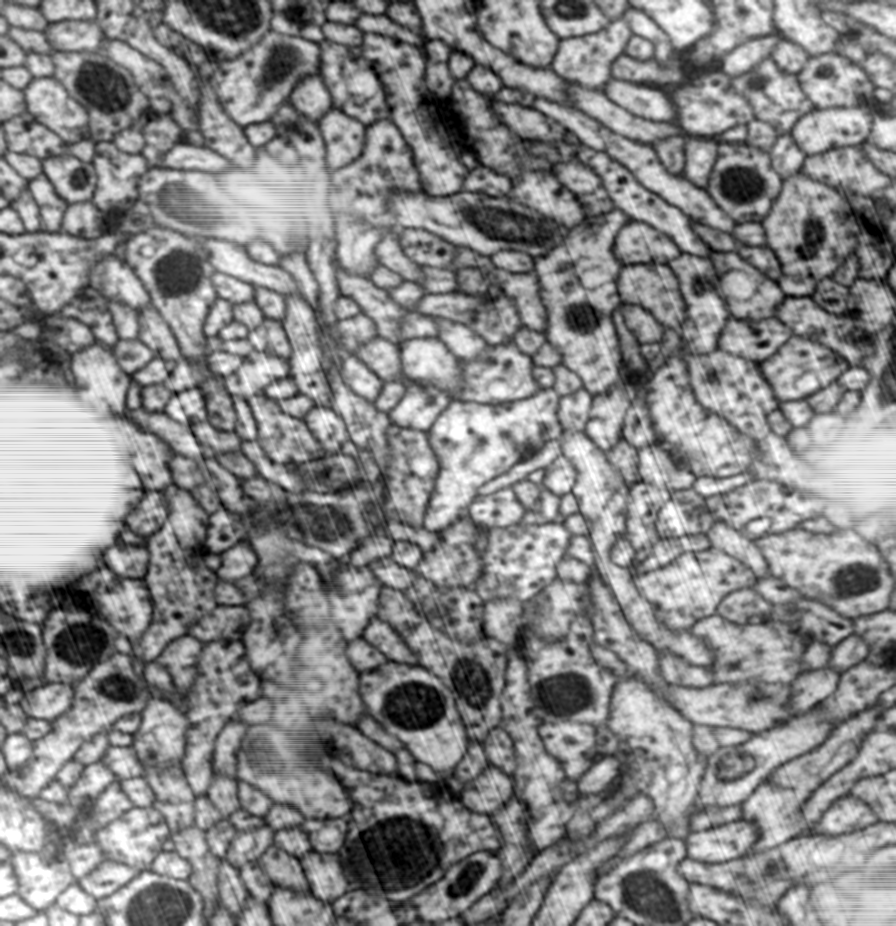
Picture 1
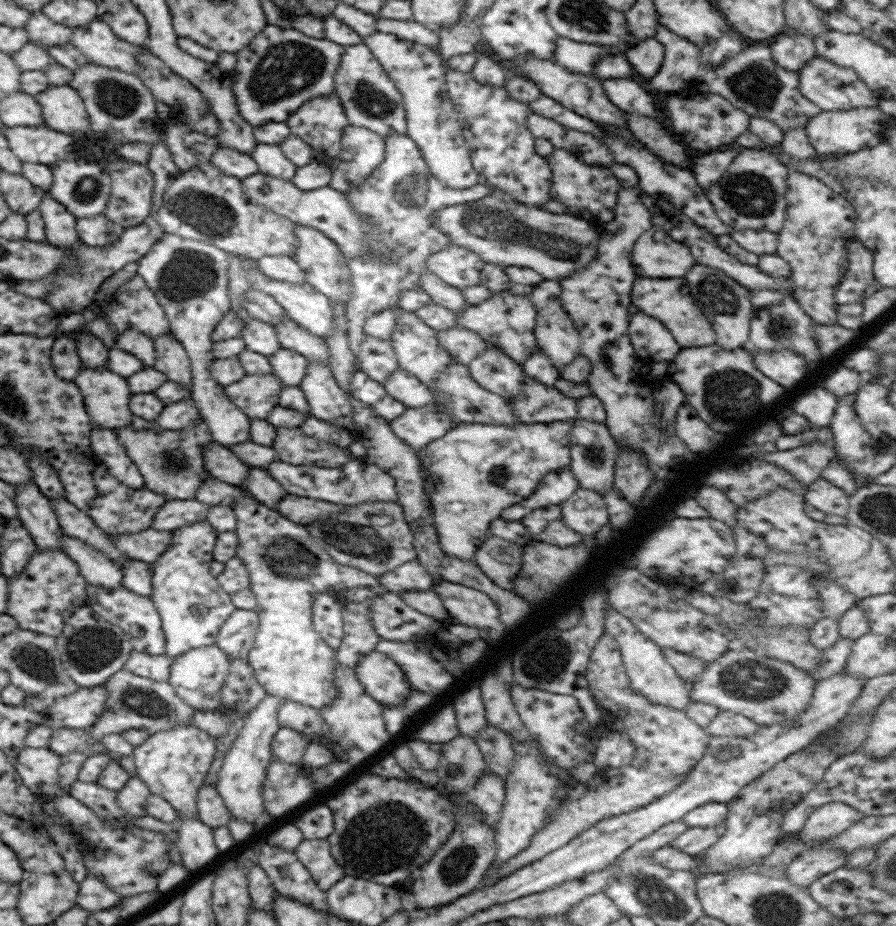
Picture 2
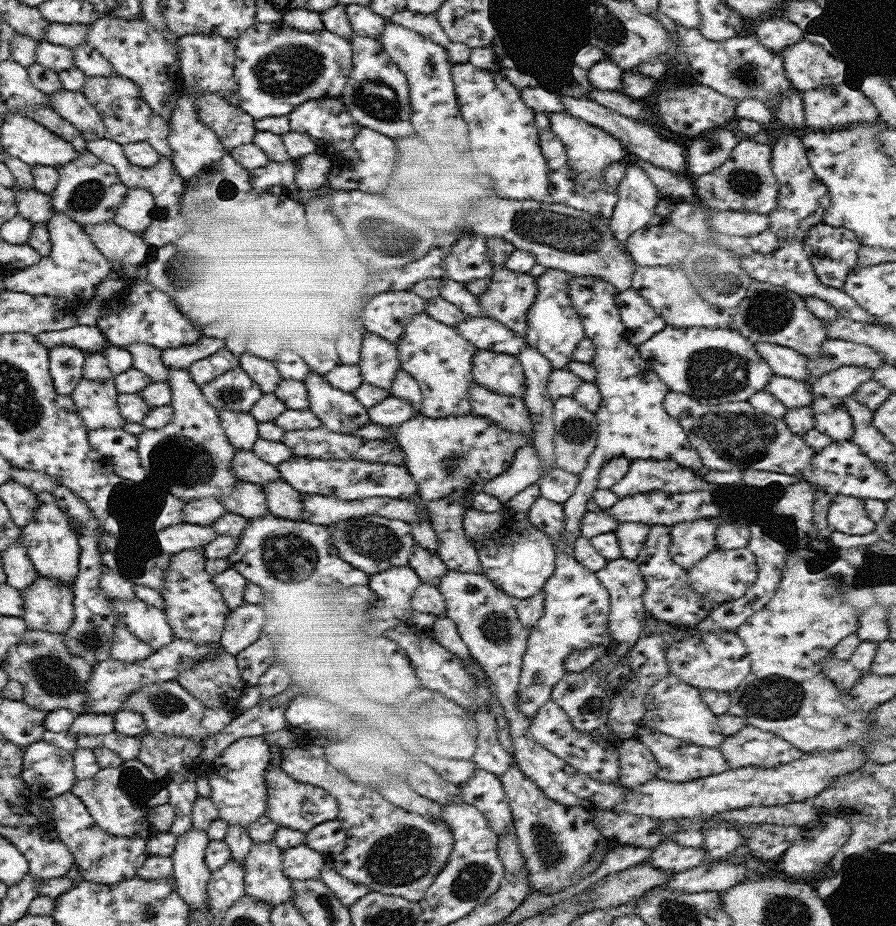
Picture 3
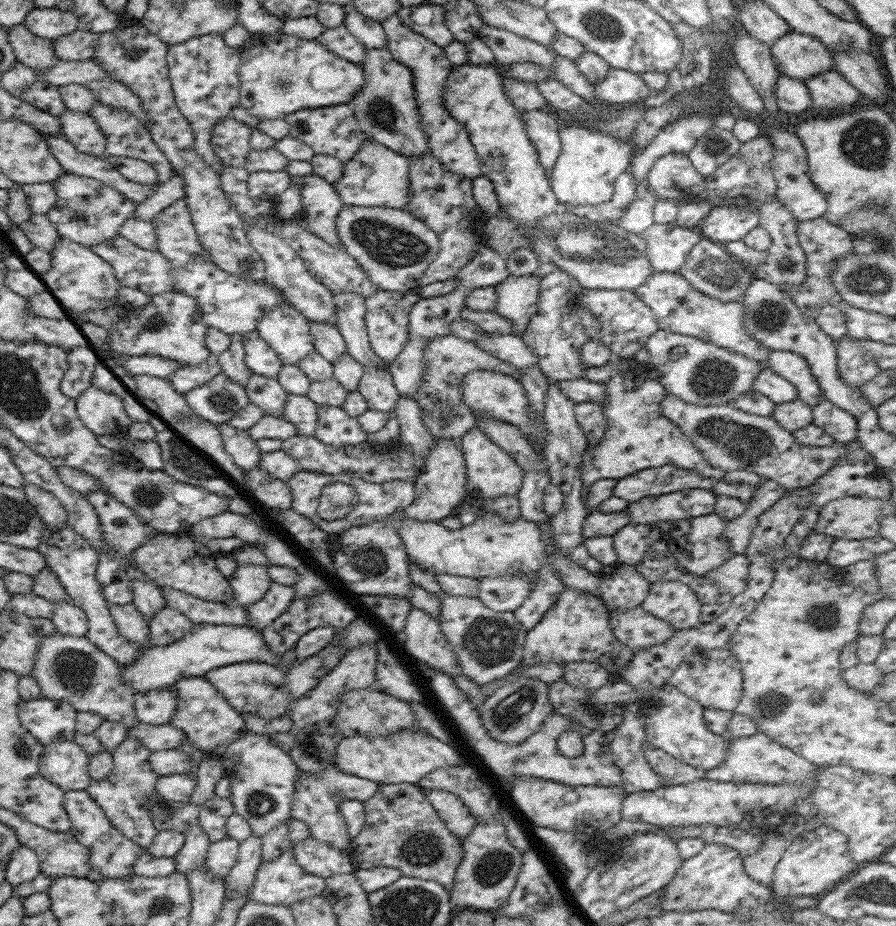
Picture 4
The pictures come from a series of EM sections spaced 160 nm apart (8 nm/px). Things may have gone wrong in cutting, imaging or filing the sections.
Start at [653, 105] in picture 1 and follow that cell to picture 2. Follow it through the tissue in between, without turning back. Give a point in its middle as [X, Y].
[631, 96]

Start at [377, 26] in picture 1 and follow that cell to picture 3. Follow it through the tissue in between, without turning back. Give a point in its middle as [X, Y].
[426, 24]

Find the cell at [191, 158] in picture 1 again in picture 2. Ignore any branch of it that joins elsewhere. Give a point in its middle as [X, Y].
[231, 162]

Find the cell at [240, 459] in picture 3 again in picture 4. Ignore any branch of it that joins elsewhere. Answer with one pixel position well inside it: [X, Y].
[274, 494]

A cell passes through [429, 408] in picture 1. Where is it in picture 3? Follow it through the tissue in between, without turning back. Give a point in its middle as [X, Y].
[394, 412]

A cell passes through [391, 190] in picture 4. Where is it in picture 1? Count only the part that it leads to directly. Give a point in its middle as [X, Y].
[344, 137]

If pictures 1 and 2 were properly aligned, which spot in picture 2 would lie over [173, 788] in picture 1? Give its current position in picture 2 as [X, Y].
[183, 802]

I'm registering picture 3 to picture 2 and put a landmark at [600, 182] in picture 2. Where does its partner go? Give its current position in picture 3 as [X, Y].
[594, 174]

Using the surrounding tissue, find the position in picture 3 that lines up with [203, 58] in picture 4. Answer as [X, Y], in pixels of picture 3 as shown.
[214, 49]

